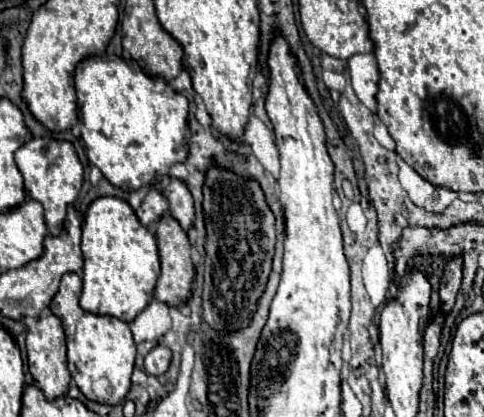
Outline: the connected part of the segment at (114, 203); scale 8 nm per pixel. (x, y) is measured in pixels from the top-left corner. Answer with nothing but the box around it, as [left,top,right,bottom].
[80,196,160,322]

